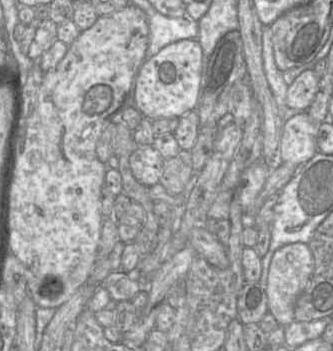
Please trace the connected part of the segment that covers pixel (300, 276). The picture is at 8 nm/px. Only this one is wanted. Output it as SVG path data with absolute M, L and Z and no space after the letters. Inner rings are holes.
M301 242L287 244L273 254L265 292L268 312L273 315L279 326L285 327L295 321L295 303L310 283L313 271L314 258L308 244Z

